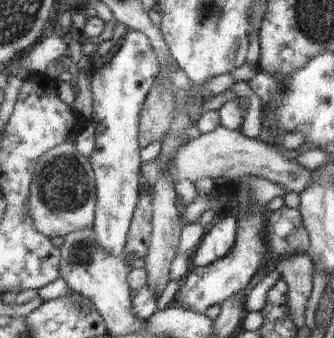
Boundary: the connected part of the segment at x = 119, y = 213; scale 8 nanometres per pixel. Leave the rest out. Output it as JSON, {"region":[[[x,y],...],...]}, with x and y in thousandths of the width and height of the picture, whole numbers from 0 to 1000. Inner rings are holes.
{"region":[[[386,83],[359,115],[359,130],[335,160],[335,172],[314,195],[293,201],[269,234],[278,278],[278,343],[290,367],[284,385],[284,432],[272,453],[272,488],[278,491],[281,538],[290,556],[290,589],[284,598],[284,648],[278,678],[290,698],[290,719],[332,754],[365,760],[380,686],[392,672],[392,651],[407,621],[416,568],[428,553],[413,541],[422,521],[422,485],[416,447],[422,432],[413,420],[416,337],[446,266],[464,249],[476,216],[476,178],[464,148],[455,142],[443,109],[419,92]]]}

